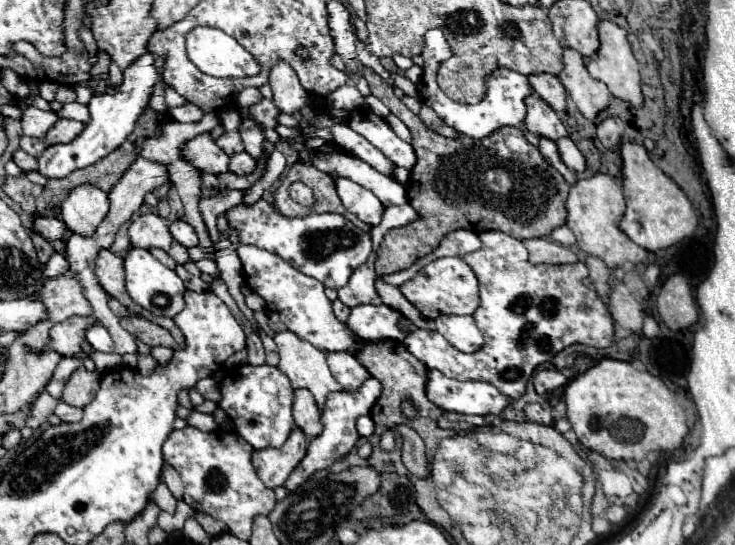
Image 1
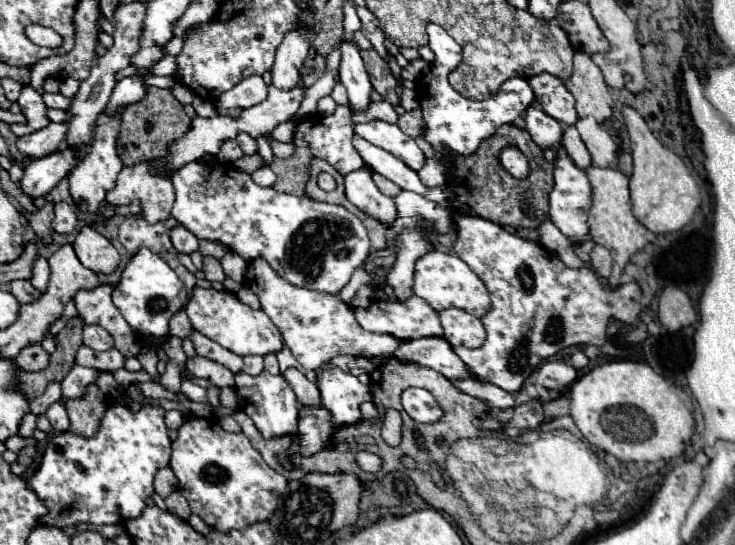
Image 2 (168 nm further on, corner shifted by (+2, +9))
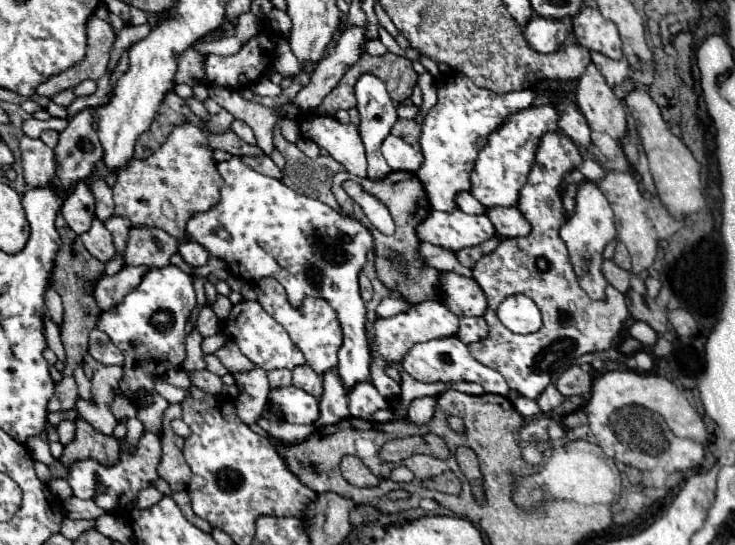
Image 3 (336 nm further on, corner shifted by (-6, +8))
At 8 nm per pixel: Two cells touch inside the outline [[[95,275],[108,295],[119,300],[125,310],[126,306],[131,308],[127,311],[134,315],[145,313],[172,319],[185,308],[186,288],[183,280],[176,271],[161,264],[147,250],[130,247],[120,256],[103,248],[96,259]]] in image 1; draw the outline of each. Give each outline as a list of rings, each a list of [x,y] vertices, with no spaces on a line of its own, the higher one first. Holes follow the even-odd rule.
[[[130,247],[123,254],[123,259],[126,274],[126,292],[131,300],[142,308],[143,313],[172,319],[184,310],[186,288],[176,271],[161,264],[157,258],[153,257],[151,252],[139,248]]]
[[[103,248],[99,250],[96,259],[95,275],[98,282],[110,297],[121,302],[123,308],[134,315],[143,314],[142,308],[137,306],[126,292],[126,274],[123,256]]]

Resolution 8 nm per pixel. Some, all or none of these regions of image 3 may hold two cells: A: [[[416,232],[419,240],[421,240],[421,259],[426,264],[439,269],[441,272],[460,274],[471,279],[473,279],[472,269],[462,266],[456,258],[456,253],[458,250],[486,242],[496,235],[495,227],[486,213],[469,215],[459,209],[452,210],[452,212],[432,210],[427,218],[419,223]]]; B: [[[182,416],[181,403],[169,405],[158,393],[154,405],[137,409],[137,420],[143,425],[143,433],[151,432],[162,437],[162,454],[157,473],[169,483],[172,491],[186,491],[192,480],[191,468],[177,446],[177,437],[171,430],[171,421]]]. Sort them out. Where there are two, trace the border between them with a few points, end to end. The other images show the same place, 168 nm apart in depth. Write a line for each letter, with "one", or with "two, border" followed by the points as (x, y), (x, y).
A: two, border (421, 243), (429, 241), (436, 245), (453, 249), (456, 252)
B: two, border (170, 405), (163, 413), (162, 437)

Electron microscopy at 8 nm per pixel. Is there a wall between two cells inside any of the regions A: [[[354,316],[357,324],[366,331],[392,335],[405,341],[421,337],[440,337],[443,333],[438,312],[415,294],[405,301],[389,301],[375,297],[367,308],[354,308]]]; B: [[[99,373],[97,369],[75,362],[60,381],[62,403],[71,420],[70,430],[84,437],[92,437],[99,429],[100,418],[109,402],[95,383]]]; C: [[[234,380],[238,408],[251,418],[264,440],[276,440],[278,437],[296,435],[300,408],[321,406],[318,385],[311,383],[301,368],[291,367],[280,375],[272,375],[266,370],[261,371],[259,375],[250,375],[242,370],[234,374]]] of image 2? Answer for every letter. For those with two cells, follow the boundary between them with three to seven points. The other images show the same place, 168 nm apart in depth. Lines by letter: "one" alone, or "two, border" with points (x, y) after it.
A: one
B: two, border (94, 382), (87, 384), (77, 397), (64, 399)
C: two, border (282, 374), (291, 387), (296, 401), (301, 406)

